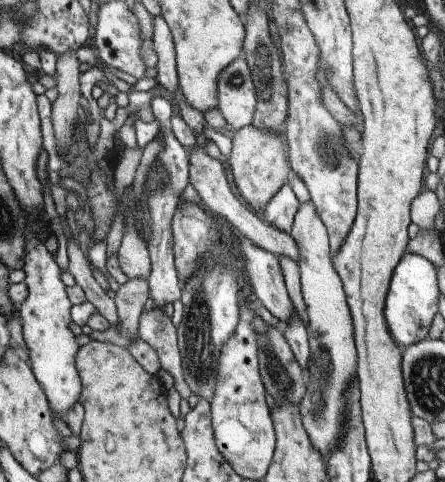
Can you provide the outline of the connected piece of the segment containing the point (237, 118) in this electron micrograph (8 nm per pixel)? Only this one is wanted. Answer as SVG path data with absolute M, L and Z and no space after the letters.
M243 56L222 70L218 76L216 94L217 108L230 126L240 130L251 124L258 97Z

